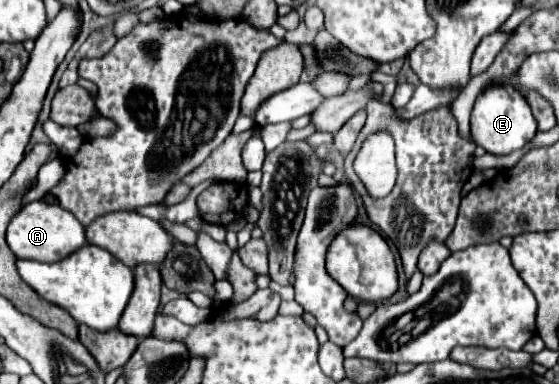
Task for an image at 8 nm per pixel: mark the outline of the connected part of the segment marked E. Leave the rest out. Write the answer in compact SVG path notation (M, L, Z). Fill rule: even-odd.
M490 85L478 95L474 103L470 131L476 145L480 145L484 151L492 155L508 155L516 149L522 149L536 135L536 123L530 105L514 87L510 89L508 85Z

